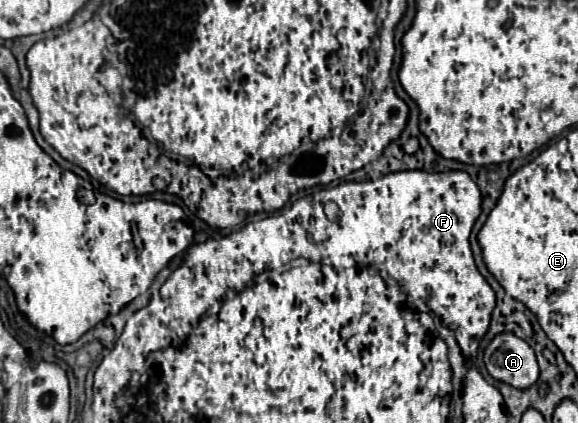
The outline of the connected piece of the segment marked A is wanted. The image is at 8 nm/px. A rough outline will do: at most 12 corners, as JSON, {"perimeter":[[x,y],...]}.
{"perimeter":[[514,333],[484,351],[488,373],[516,389],[538,379],[532,347]]}

